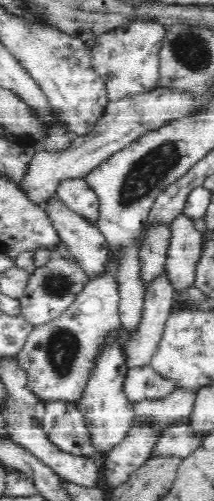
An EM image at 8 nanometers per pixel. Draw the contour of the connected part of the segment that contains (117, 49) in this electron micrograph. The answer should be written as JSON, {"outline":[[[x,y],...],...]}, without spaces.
{"outline":[[[144,17],[114,27],[93,38],[95,44],[89,48],[91,67],[97,77],[105,83],[107,104],[120,101],[125,97],[150,93],[158,87],[159,57],[157,54],[161,48],[161,40],[166,34],[166,28],[165,25],[161,25],[161,22]]]}

